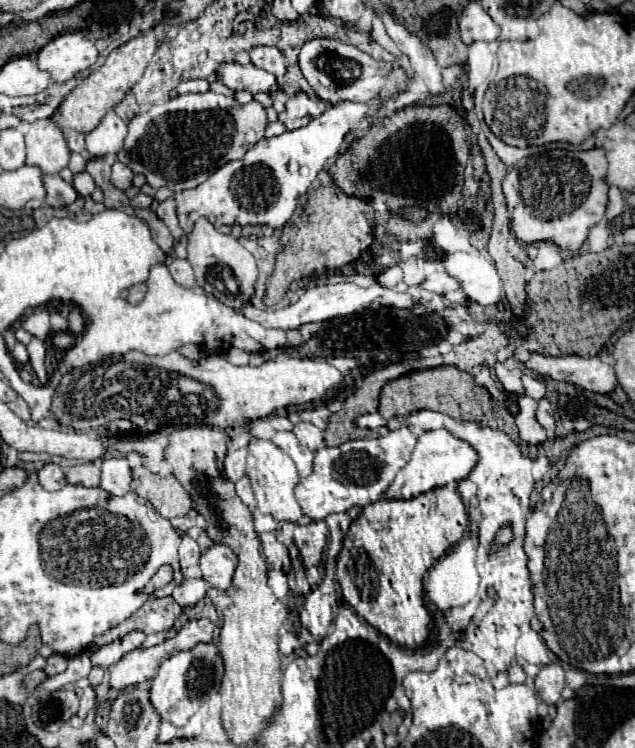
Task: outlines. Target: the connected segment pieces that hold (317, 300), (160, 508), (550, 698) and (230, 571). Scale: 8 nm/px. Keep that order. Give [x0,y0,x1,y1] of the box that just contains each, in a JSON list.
[[238,283,416,329],[132,465,192,519],[536,663,564,705],[200,545,236,589]]

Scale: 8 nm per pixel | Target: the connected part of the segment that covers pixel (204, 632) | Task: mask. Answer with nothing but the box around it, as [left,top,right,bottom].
[180,619,214,649]

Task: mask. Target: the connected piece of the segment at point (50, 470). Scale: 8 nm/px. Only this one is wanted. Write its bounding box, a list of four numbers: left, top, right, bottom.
[38,463,66,491]

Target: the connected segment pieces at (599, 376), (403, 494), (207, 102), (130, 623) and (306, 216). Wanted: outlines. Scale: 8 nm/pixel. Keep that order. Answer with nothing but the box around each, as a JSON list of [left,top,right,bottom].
[[524,353,616,393],[386,429,478,499],[116,91,266,193],[94,597,182,647],[264,171,377,307]]

